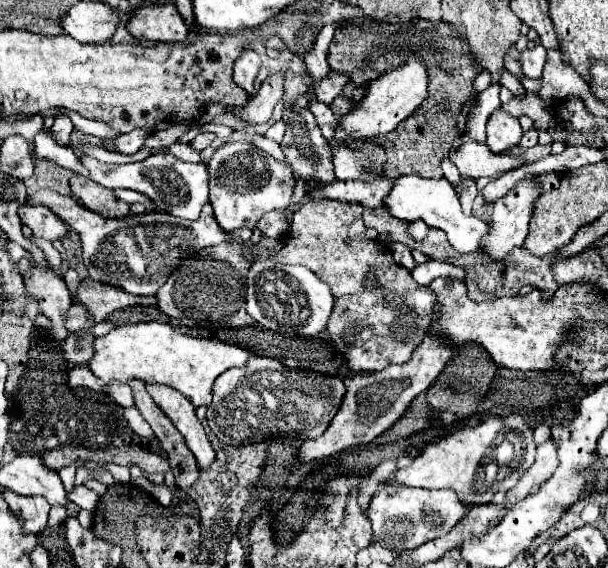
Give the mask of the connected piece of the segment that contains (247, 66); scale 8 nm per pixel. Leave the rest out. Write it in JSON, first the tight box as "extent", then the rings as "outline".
{"extent":[234,50,262,96],"outline":[[[246,50],[242,54],[242,58],[234,64],[234,82],[248,96],[254,94],[254,82],[256,82],[256,76],[260,72],[260,66],[262,66],[262,60],[254,50]]]}

